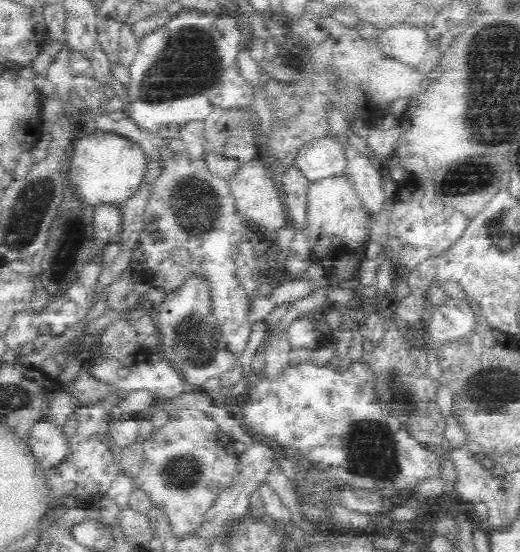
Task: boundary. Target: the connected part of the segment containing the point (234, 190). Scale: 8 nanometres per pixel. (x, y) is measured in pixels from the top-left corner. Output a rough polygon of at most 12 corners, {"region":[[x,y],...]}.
{"region":[[241,164],[229,191],[237,212],[256,229],[289,224],[268,169]]}

